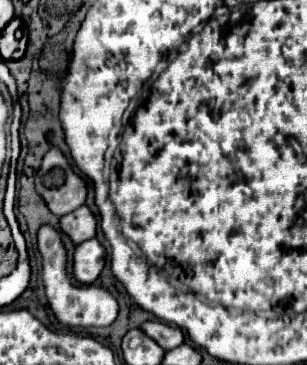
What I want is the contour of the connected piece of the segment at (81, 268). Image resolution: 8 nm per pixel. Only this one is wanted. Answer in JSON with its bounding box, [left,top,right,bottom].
[72,238,104,284]

